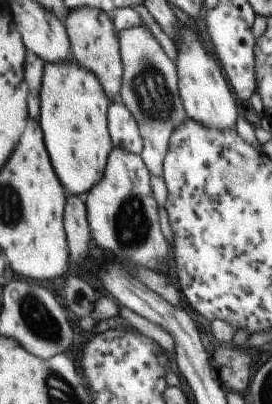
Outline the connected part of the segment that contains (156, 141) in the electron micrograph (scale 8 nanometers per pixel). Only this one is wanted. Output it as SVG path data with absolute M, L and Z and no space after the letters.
M146 26L129 27L120 31L118 35L123 57L123 84L120 96L138 126L141 137L139 154L149 170L160 176L171 131L187 117L177 90L175 65L162 52L162 48Z

